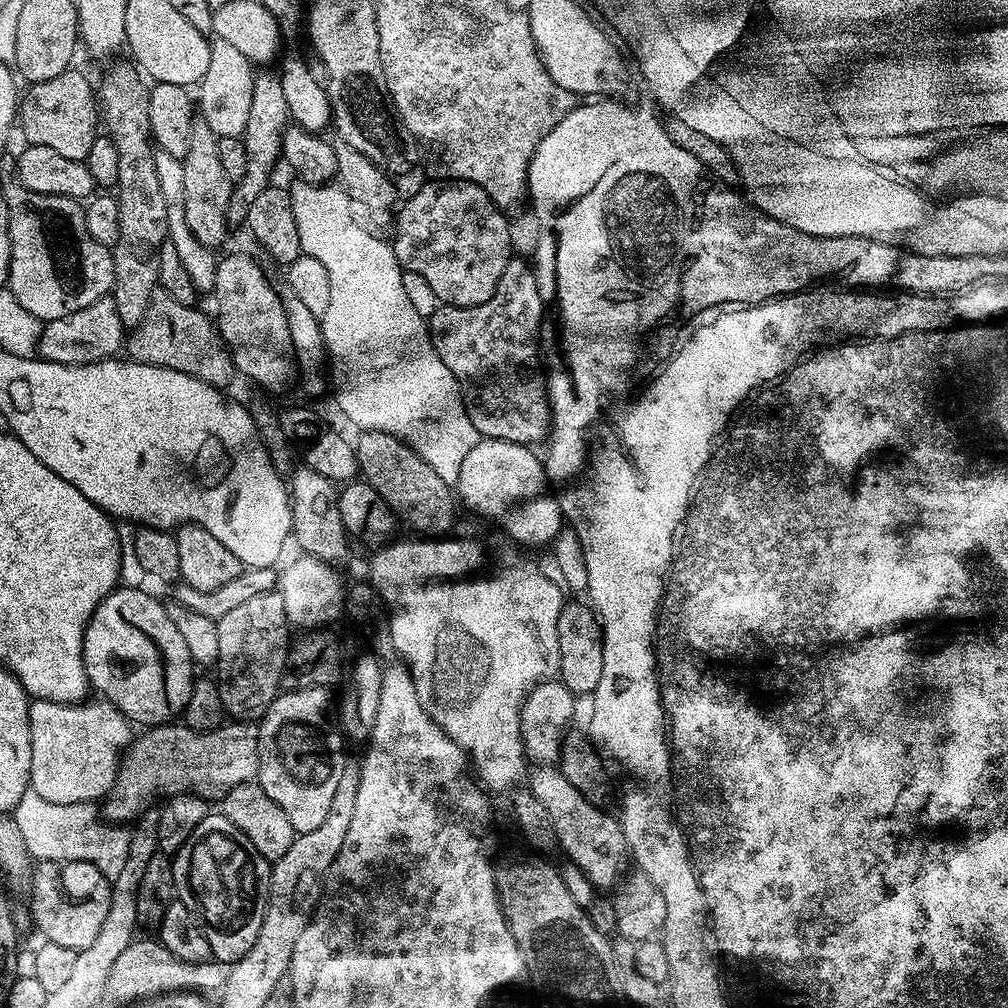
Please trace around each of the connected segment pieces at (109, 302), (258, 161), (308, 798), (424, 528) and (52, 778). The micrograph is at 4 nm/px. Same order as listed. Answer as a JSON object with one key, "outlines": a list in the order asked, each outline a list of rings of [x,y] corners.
{"outlines":[[[[107,295],[98,298],[98,302],[90,302],[90,306],[82,306],[82,310],[74,310],[74,314],[47,321],[40,335],[38,352],[43,359],[59,364],[93,364],[115,357],[125,340],[125,326],[118,318],[111,295]]],[[[260,70],[253,75],[254,88],[253,93],[250,94],[250,118],[246,118],[246,130],[242,137],[244,141],[244,149],[246,150],[246,172],[242,174],[242,178],[235,181],[232,189],[232,197],[228,203],[228,223],[236,226],[236,224],[243,225],[248,218],[248,211],[250,210],[250,202],[254,202],[254,198],[258,198],[258,194],[262,194],[262,190],[269,187],[270,180],[268,175],[272,172],[272,167],[275,166],[276,160],[281,159],[282,153],[280,150],[280,137],[284,134],[284,129],[289,127],[290,117],[288,114],[288,107],[286,106],[286,94],[282,94],[282,82],[279,75],[275,71],[264,72],[268,70]]],[[[328,688],[281,691],[266,714],[260,717],[256,728],[256,780],[262,790],[266,790],[266,794],[270,794],[274,802],[278,802],[278,806],[282,806],[282,814],[290,818],[290,826],[296,834],[315,830],[325,821],[337,789],[338,778],[346,763],[346,740],[330,719],[328,694]]],[[[361,431],[357,436],[360,437],[355,437],[354,447],[360,467],[359,475],[364,483],[378,490],[393,513],[416,531],[413,533],[451,533],[448,531],[452,528],[452,515],[455,514],[457,505],[450,485],[442,482],[442,478],[438,478],[438,474],[434,474],[434,470],[430,470],[430,466],[426,466],[418,454],[414,454],[410,445],[394,438],[394,434]]],[[[85,699],[65,706],[32,700],[30,720],[30,791],[46,802],[87,804],[103,801],[114,786],[120,757],[134,739],[133,725],[106,699]]]]}

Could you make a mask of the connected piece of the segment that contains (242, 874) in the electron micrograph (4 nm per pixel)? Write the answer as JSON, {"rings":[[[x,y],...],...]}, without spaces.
{"rings":[[[209,814],[194,826],[194,834],[174,853],[172,882],[175,899],[190,910],[206,942],[210,942],[213,960],[231,966],[254,946],[266,910],[270,861],[250,846],[250,838],[230,818]]]}

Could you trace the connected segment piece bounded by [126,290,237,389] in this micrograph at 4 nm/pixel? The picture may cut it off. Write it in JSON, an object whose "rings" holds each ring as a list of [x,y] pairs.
{"rings":[[[163,290],[153,292],[142,322],[137,328],[131,329],[127,337],[127,359],[137,360],[139,364],[178,370],[182,374],[190,374],[190,378],[198,378],[202,382],[213,384],[215,388],[223,389],[224,384],[230,383],[232,376],[237,375],[236,367],[220,336],[220,329],[198,309],[199,307],[170,298],[170,294]]]}

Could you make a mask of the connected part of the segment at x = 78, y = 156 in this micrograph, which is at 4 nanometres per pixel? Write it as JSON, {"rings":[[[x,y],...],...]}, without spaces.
{"rings":[[[69,70],[58,74],[58,78],[50,78],[50,82],[28,84],[26,90],[28,93],[18,100],[18,132],[25,136],[24,140],[29,145],[50,146],[65,158],[87,161],[98,135],[98,96],[93,81],[91,84],[82,73]]]}

